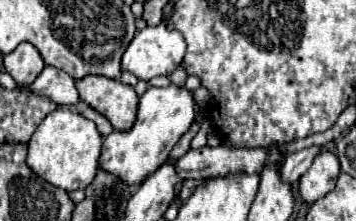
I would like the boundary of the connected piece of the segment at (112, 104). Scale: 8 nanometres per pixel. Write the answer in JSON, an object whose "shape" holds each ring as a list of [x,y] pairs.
{"shape":[[[87,75],[77,81],[77,89],[81,101],[89,107],[97,109],[101,115],[107,111],[107,119],[117,131],[129,131],[135,125],[139,97],[131,85],[107,77]]]}

